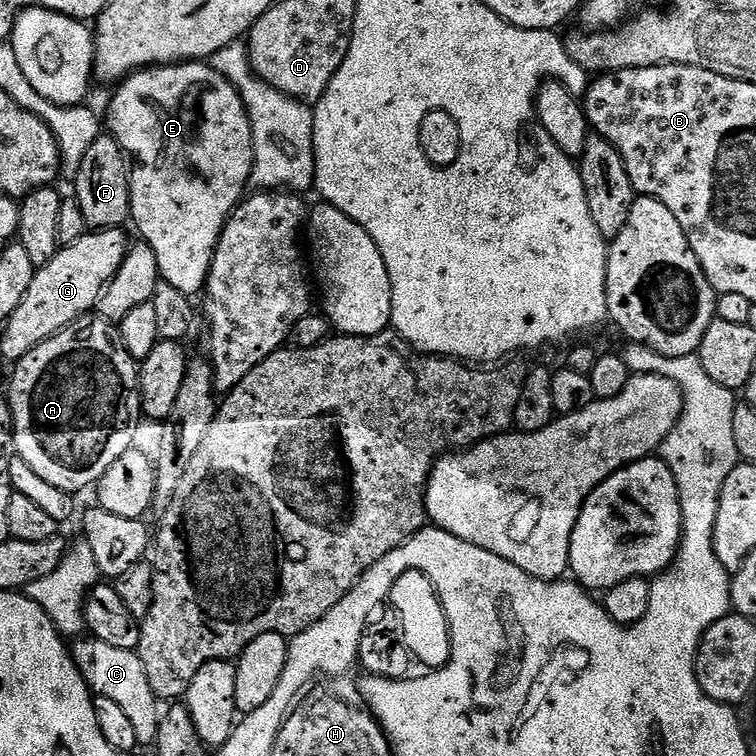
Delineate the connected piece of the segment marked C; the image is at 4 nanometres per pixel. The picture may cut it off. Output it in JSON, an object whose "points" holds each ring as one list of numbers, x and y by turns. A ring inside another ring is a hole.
{"points":[[95,638,77,639,71,645,70,651,72,661,88,683,88,689,96,696,110,698,126,713,126,719,133,724,134,734,141,746,155,745,162,715,162,702,150,687,150,678,146,678,146,666,142,666,139,651,122,650,118,646,110,646,110,642]]}

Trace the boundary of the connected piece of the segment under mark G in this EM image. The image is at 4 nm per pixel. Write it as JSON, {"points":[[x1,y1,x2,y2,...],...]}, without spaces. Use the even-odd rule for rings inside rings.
{"points":[[102,228,99,230,89,230,85,236,78,238,70,246,61,248,46,266,35,269,30,282,30,290,26,290,26,298,18,302,18,310,10,314,3,325,4,338,2,340,2,352,9,362,21,360,32,348,37,348,42,342,46,342,52,336,56,336,64,328,75,324,77,320,89,315,95,309,98,298,104,287,111,282,114,274,118,274,118,266,128,257,130,239,124,228]]}

